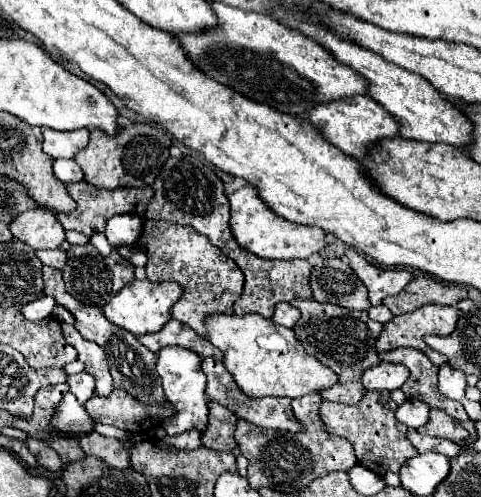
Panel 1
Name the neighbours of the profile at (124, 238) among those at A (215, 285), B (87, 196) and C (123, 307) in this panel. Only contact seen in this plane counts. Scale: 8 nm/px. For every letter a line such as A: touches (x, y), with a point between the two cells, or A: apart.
A: touches (140, 233)
B: touches (121, 214)
C: apart

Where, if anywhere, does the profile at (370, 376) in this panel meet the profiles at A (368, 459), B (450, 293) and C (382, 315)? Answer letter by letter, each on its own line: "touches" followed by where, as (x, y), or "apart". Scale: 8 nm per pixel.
A: touches (377, 391)
B: apart
C: apart

